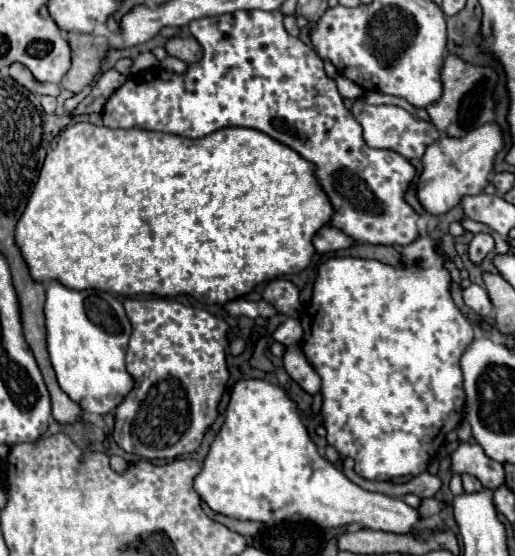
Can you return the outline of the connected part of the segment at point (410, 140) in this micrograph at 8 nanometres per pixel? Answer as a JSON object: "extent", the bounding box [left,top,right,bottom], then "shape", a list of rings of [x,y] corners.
{"extent":[351,97,439,159],"shape":[[[359,97],[359,99],[355,99],[351,113],[359,121],[359,125],[363,127],[363,139],[369,147],[397,151],[405,159],[421,159],[425,149],[433,141],[439,139],[439,131],[435,129],[433,123],[417,119],[407,109],[397,107],[397,105],[369,105],[363,97]]]}

